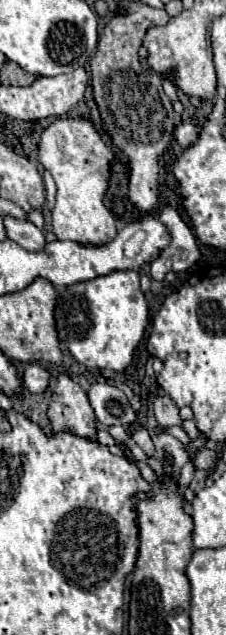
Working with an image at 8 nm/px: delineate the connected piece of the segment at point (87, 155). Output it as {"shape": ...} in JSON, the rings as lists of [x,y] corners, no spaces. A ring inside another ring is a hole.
{"shape":[[[59,117],[43,129],[43,133],[39,137],[37,155],[39,155],[39,163],[51,171],[55,185],[57,185],[57,203],[53,207],[53,233],[57,235],[57,239],[77,241],[83,245],[103,245],[105,241],[111,241],[117,235],[115,219],[113,219],[111,211],[103,205],[103,197],[109,187],[111,162],[114,161],[116,155],[110,146],[101,137],[95,123],[85,117]]]}

